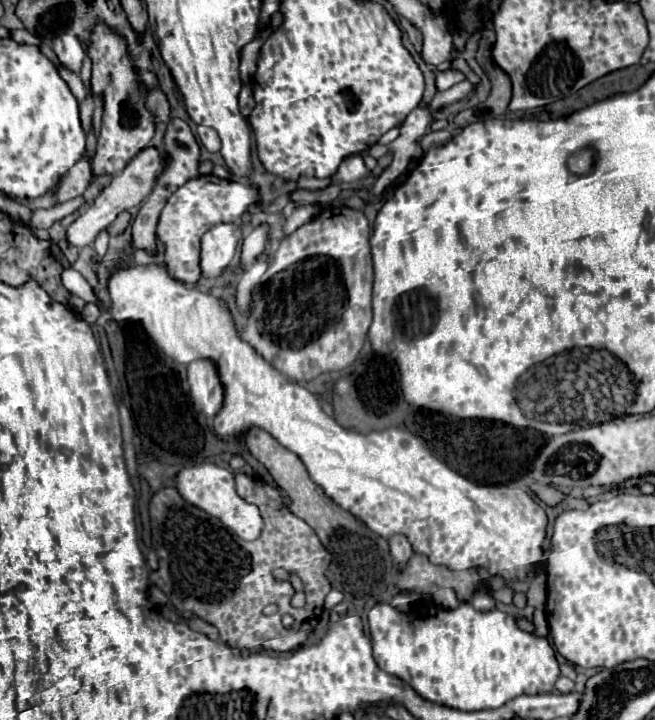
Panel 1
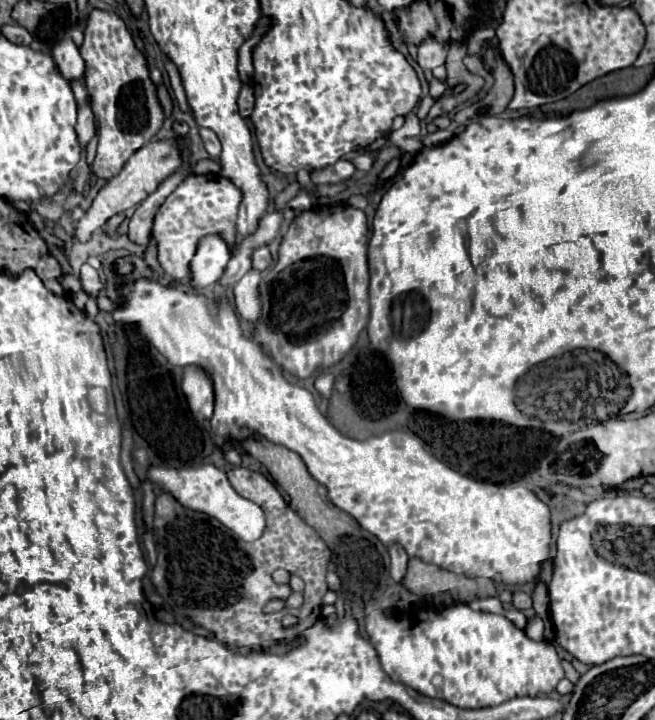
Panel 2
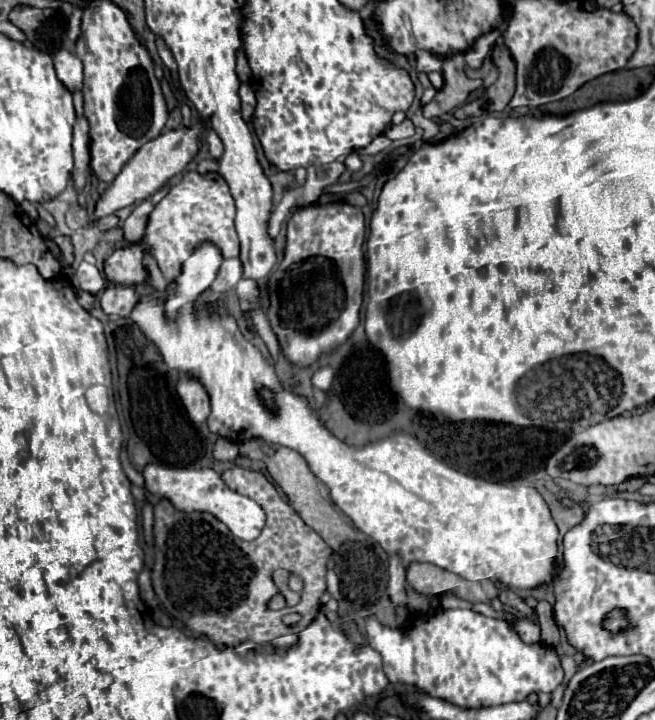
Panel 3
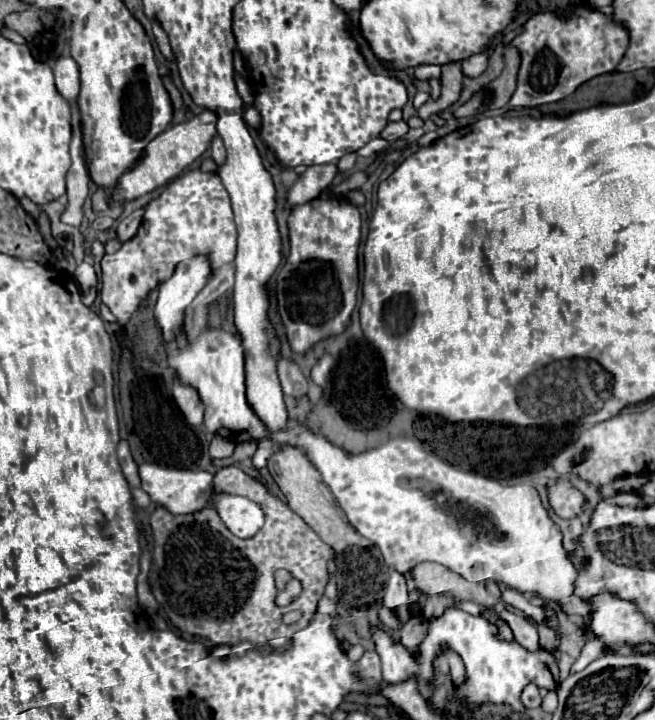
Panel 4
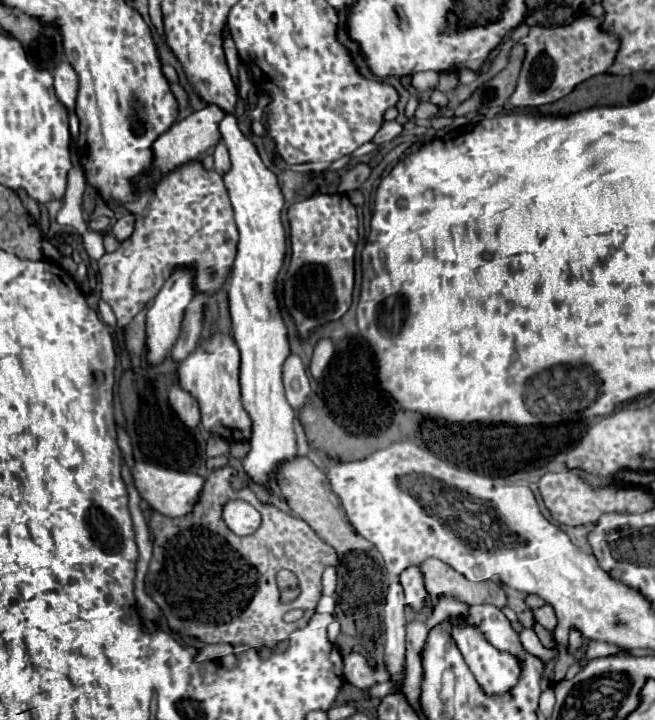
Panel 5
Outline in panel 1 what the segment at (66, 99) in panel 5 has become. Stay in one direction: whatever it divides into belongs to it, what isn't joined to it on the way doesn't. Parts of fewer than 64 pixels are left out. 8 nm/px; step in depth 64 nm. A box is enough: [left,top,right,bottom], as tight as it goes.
[52,30,84,72]

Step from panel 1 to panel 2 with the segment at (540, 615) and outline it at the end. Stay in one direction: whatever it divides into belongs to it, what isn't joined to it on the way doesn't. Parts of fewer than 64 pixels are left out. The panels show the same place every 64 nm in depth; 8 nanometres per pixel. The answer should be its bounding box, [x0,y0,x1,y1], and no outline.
[524,614,544,640]

